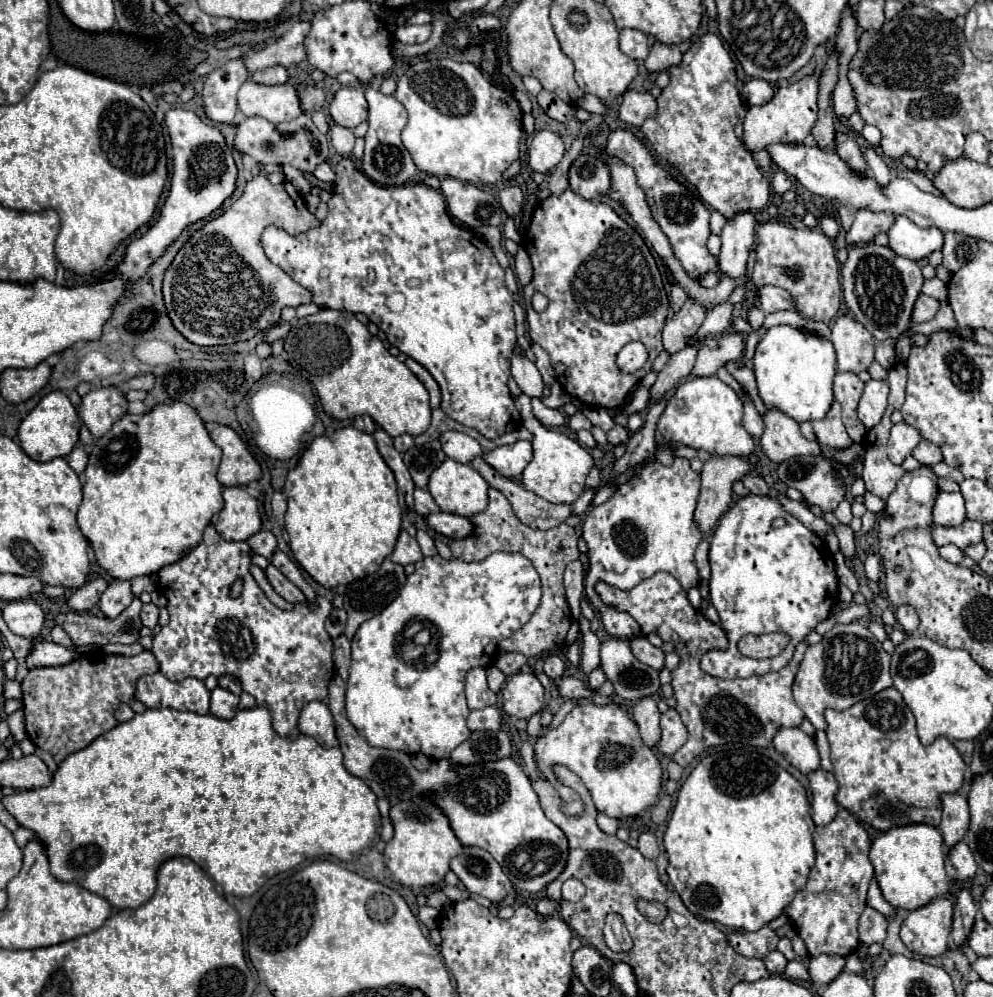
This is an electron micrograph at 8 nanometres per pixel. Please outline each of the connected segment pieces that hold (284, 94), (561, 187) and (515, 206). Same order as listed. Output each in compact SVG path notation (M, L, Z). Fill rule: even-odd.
M247 80L239 94L239 108L245 116L261 116L269 122L287 122L303 114L297 88L291 82L281 86L263 86Z
M573 146L565 152L563 160L557 164L557 168L551 172L549 176L549 190L551 194L563 194L567 188L569 188L569 182L567 182L567 172L569 172L569 166L571 162L579 156L579 150L573 150Z
M507 186L499 194L499 202L507 212L507 216L515 216L521 212L523 206L523 190L519 186Z

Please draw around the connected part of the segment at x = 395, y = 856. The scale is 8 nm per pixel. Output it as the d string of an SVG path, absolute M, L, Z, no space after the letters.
M419 798L413 802L397 802L391 806L389 818L393 822L395 834L387 842L383 858L385 866L393 874L393 882L407 888L427 888L443 884L443 876L449 870L449 860L461 852L461 842L449 828L443 812L431 802Z

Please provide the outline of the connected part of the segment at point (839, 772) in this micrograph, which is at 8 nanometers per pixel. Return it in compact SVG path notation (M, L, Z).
M895 688L865 698L843 712L829 708L825 720L833 774L839 782L835 796L839 806L881 832L913 822L939 826L939 794L961 788L965 764L947 738L937 738L929 746L919 742L915 718Z

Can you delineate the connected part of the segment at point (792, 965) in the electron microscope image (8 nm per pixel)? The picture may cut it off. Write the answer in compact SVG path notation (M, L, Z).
M791 960L787 962L785 966L785 976L791 978L791 980L809 980L809 974L807 974L807 968L803 962L797 962L797 960Z

